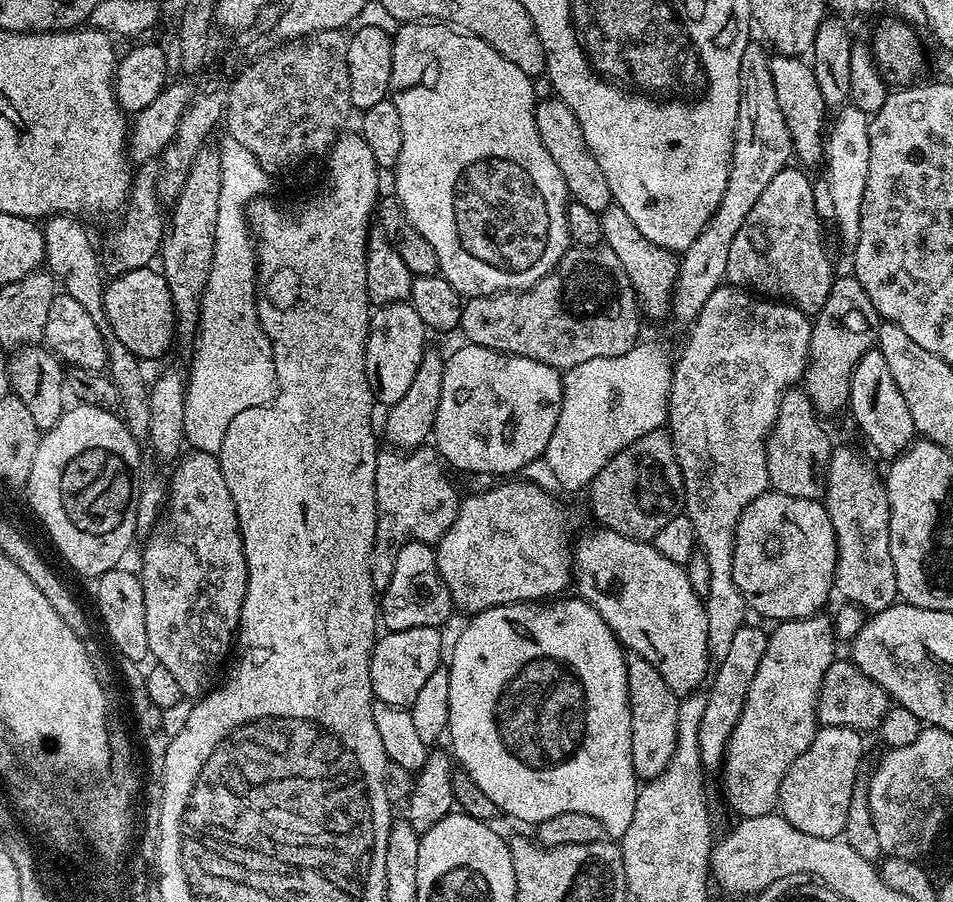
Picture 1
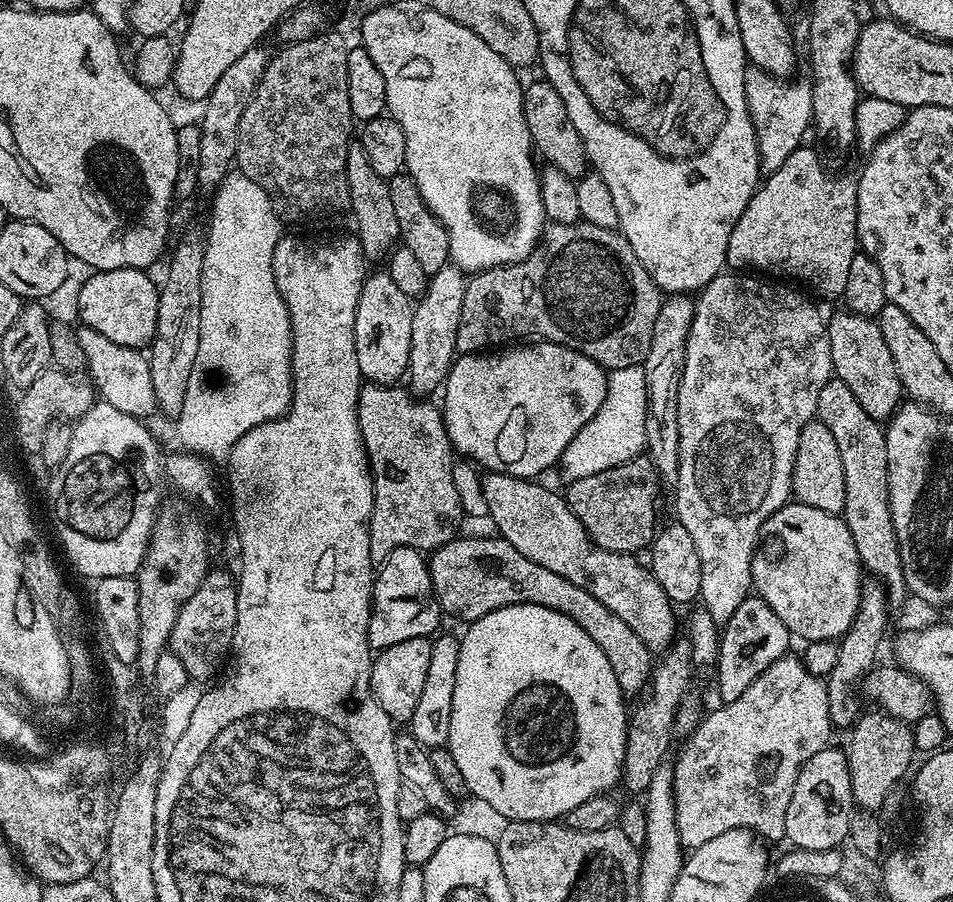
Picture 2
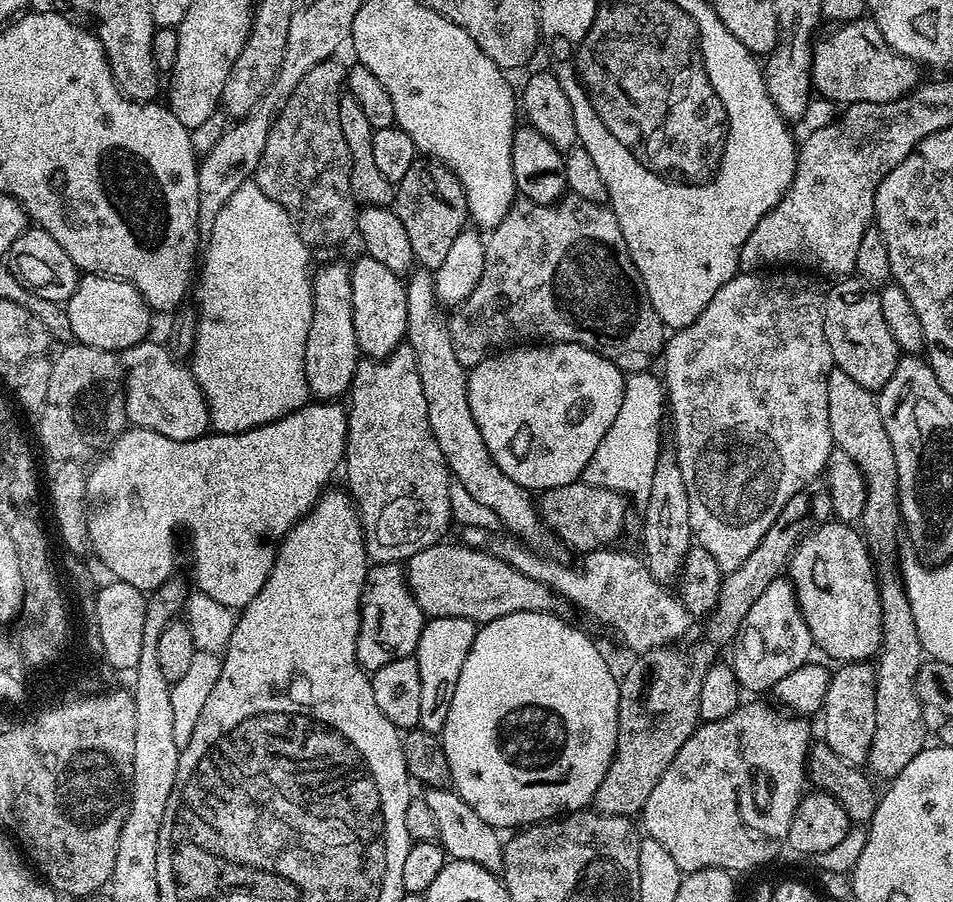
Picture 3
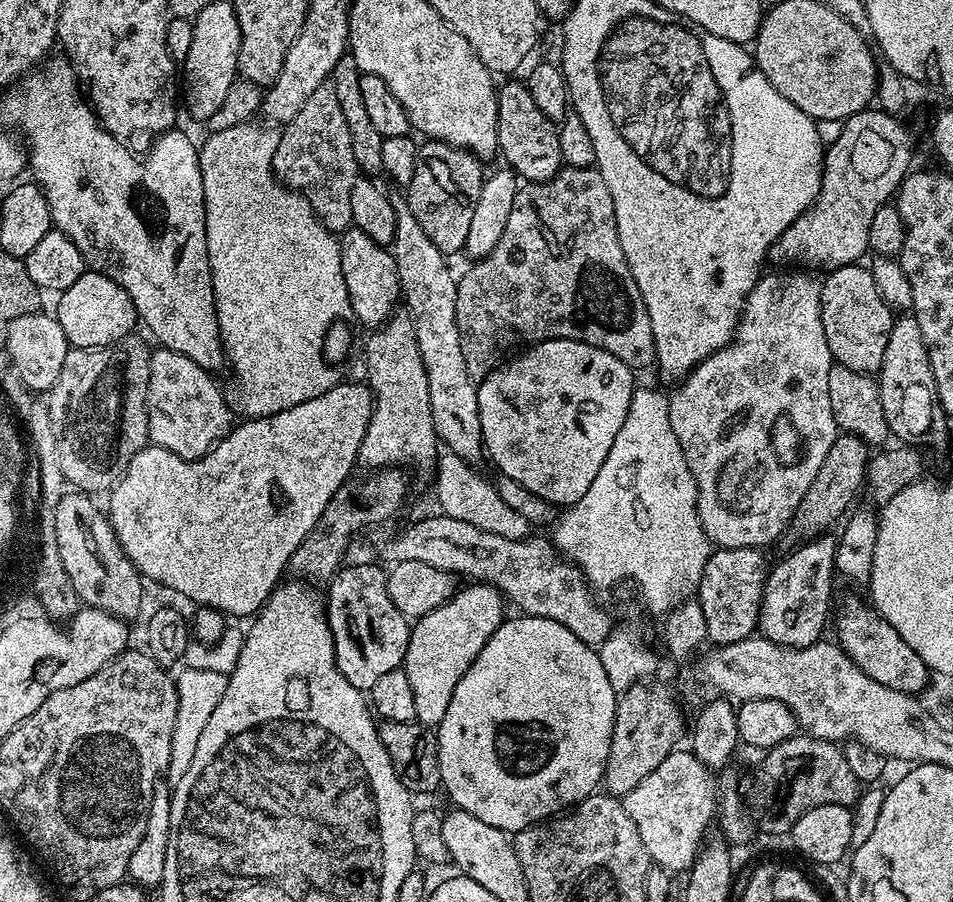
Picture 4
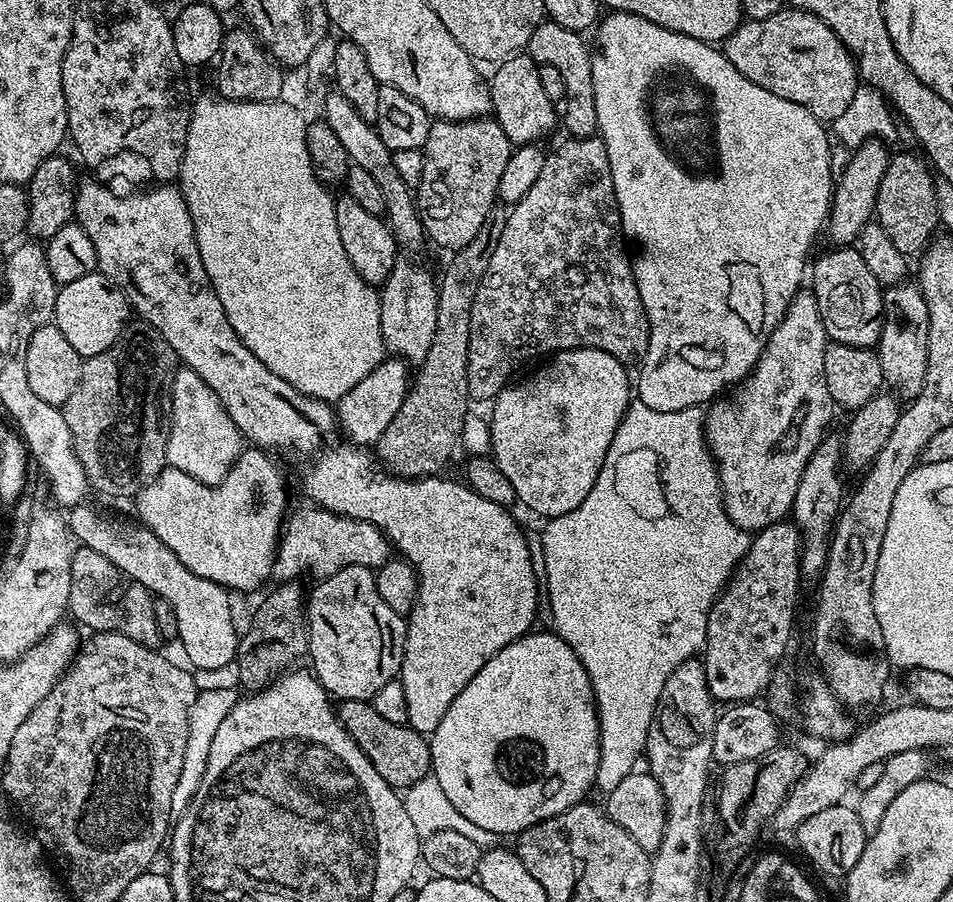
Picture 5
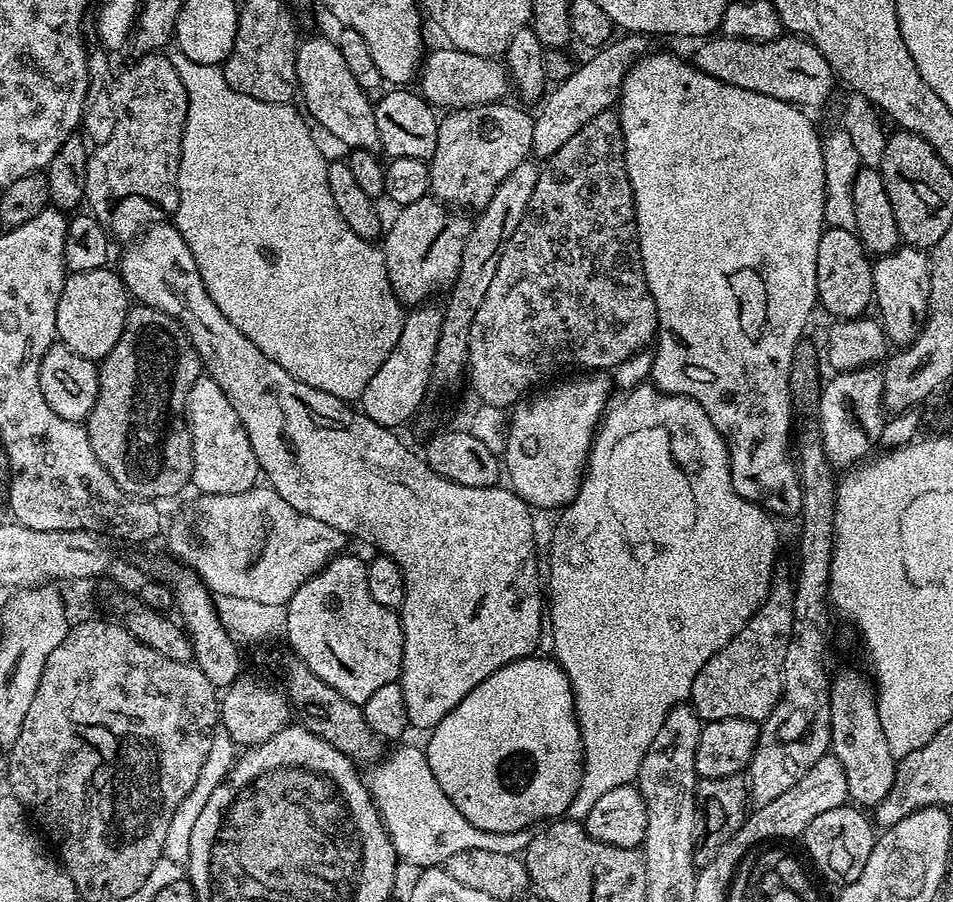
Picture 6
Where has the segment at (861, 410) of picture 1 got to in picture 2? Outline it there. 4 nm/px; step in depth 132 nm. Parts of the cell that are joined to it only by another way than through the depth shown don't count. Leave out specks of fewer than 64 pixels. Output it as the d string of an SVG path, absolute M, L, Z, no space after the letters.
M841 310L830 316L827 326L835 379L850 386L854 398L858 398L862 410L866 410L870 418L881 422L891 420L902 403L902 389L900 375L894 366L894 358L890 358L890 349L882 339L879 323L871 316L859 316L856 312Z

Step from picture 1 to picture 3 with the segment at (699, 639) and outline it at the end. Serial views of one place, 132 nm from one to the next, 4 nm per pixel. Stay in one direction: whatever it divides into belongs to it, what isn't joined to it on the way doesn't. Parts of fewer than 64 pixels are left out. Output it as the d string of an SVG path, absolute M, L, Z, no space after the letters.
M416 270L407 277L408 289L408 334L406 343L418 358L418 378L422 378L422 394L426 394L426 406L430 418L430 430L442 450L442 458L448 464L449 473L454 480L464 485L471 497L494 510L501 525L509 528L513 537L519 538L529 546L540 546L546 537L546 527L540 518L537 505L529 489L518 486L490 458L486 442L482 442L482 430L470 414L468 401L468 372L454 358L454 345L450 342L448 320L443 316L442 305L436 299L436 282L428 270Z

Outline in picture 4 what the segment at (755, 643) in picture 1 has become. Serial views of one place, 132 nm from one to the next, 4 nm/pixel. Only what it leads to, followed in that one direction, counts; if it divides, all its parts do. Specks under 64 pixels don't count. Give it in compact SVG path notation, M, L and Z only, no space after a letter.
M825 534L801 543L785 560L776 564L776 569L767 573L764 581L764 597L760 603L759 635L783 648L805 648L817 644L825 635L824 627L829 627L828 603L832 600L832 576L836 572L836 546L838 540L835 535Z

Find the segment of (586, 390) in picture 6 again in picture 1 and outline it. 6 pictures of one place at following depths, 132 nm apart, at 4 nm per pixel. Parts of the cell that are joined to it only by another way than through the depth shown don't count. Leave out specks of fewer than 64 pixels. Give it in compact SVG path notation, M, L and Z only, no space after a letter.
M465 343L463 347L444 361L442 399L438 402L438 414L434 418L431 435L434 447L443 463L448 466L453 464L460 474L485 472L495 478L504 478L519 473L516 472L519 468L543 457L550 434L554 434L564 397L561 373L546 366L546 362L534 362L534 358L508 356L477 344Z

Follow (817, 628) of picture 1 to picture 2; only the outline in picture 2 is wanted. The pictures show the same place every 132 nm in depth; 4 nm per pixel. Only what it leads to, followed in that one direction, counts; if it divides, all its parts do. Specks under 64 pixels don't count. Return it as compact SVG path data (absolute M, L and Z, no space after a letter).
M789 654L778 658L778 662L774 662L766 670L762 670L762 674L758 678L754 678L754 682L750 682L750 686L744 693L742 698L738 698L738 702L730 702L729 704L721 703L720 708L716 708L712 713L705 715L692 733L687 735L684 749L676 756L676 764L671 765L672 781L674 782L674 798L676 799L676 821L678 822L678 834L680 841L684 844L685 849L691 850L702 846L702 842L710 842L710 838L718 838L718 834L726 834L728 830L738 830L746 828L750 832L755 832L757 836L765 841L785 839L784 831L786 830L786 810L790 807L790 794L794 794L794 782L798 782L798 770L802 770L802 766L810 758L814 758L814 754L818 754L818 750L829 747L834 727L830 718L830 702L827 696L828 686L821 677L813 674L803 662L799 655Z

